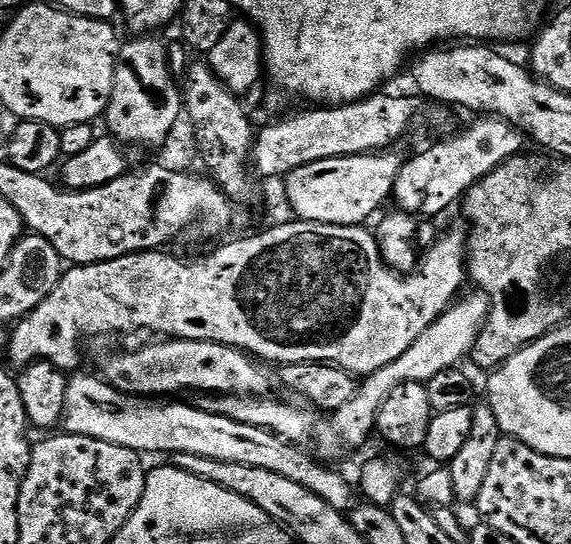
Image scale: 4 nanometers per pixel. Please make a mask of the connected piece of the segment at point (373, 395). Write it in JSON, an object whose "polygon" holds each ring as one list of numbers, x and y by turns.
{"polygon":[[474,291,471,297,465,297,438,317,436,323,432,323,432,327,428,327,428,331,424,331,424,335,420,335,420,339,416,339,416,343,412,343,412,347,408,347,404,355,400,355,400,359,388,363,388,367,380,367,380,371,365,378,359,384,354,398,332,414,334,433,340,444,347,445,350,449,358,449,365,443,366,436,375,432,379,407,384,403,384,399,388,399,388,395,392,395,392,391,396,391,396,387,404,383,428,382,432,375,440,375,440,371,461,366,462,360,471,356,474,343,490,313,490,300,481,291]]}

